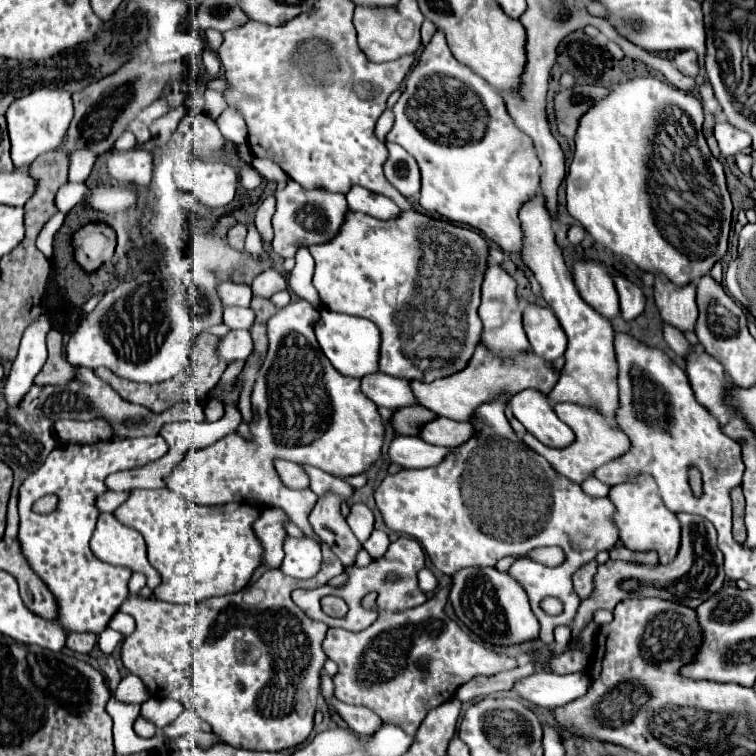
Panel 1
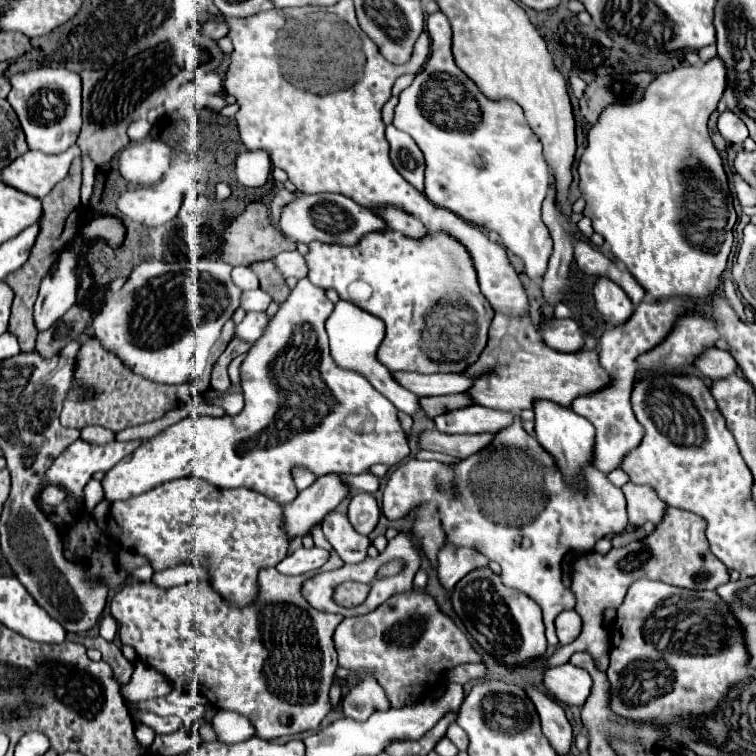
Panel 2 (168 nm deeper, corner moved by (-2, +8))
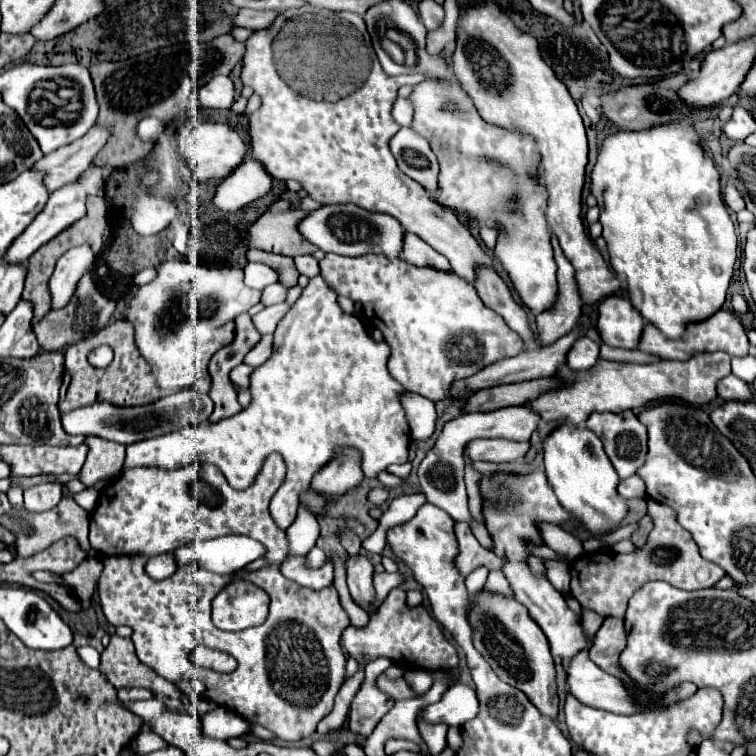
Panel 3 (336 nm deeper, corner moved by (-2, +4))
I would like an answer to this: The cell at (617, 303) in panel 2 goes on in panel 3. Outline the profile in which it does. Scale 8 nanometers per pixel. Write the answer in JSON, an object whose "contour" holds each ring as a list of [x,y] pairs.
{"contour":[[[612,294],[600,302],[596,330],[606,344],[636,350],[642,328],[644,318],[636,312],[628,298]]]}

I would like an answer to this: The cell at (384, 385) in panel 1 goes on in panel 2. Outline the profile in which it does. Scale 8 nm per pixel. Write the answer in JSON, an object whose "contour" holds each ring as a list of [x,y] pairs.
{"contour":[[[404,372],[394,374],[404,388],[412,388],[420,392],[420,396],[442,396],[442,394],[458,394],[472,388],[474,378],[466,374],[416,374]]]}

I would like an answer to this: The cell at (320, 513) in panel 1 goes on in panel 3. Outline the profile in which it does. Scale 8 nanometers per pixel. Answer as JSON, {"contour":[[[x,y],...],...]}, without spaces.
{"contour":[[[346,556],[346,578],[348,578],[348,588],[356,604],[362,608],[370,606],[370,600],[374,598],[374,588],[372,588],[372,574],[374,568],[366,556]]]}

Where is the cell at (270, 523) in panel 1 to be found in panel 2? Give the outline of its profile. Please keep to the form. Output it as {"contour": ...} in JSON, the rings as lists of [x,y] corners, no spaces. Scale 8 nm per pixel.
{"contour":[[[340,474],[320,476],[312,486],[302,490],[292,504],[284,506],[288,536],[304,536],[328,512],[336,510],[348,494],[350,486],[340,478]]]}

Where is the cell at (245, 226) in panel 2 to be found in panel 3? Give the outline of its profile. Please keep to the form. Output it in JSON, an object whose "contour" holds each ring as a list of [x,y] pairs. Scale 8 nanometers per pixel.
{"contour":[[[276,200],[250,228],[248,228],[248,232],[250,232],[250,244],[248,244],[248,248],[256,248],[256,250],[264,250],[264,252],[284,252],[286,250],[286,254],[282,254],[282,256],[298,256],[298,254],[312,254],[314,250],[316,250],[316,246],[314,244],[310,244],[310,242],[306,242],[300,234],[298,234],[298,230],[296,230],[296,224],[302,220],[302,216],[304,216],[306,212],[302,212],[302,210],[296,210],[288,200]]]}

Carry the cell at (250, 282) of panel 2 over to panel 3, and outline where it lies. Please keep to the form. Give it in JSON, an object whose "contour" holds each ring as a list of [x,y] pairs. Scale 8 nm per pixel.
{"contour":[[[246,264],[244,268],[244,284],[256,290],[264,290],[268,284],[276,282],[276,272],[264,264]]]}

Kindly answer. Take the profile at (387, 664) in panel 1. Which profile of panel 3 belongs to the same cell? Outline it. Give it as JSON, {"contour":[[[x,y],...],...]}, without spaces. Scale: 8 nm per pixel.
{"contour":[[[394,588],[388,594],[384,604],[378,608],[376,614],[370,616],[364,628],[348,626],[342,632],[342,648],[356,662],[362,660],[372,662],[380,656],[392,658],[396,662],[396,652],[398,652],[398,662],[410,662],[410,668],[420,668],[420,670],[452,670],[460,662],[456,648],[446,640],[438,620],[430,616],[430,612],[422,604],[408,606],[406,592],[402,588]]]}

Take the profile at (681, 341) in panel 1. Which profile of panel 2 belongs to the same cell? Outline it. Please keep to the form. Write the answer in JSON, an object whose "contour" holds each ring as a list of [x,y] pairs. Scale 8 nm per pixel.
{"contour":[[[712,348],[712,352],[704,352],[704,356],[696,360],[696,370],[714,382],[736,374],[736,368],[738,368],[736,360],[728,352],[718,348]]]}

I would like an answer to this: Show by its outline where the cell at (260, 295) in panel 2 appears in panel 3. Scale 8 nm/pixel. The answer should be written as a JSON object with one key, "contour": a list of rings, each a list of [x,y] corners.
{"contour":[[[276,282],[276,284],[270,284],[270,286],[266,286],[266,288],[262,290],[260,302],[262,302],[264,306],[272,306],[272,304],[284,302],[284,298],[286,298],[286,288],[284,288],[280,282]]]}

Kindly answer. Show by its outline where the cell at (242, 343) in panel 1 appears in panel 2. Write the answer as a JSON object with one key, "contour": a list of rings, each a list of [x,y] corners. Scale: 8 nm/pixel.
{"contour":[[[248,312],[246,318],[236,326],[236,334],[248,342],[256,342],[264,334],[268,322],[270,318],[266,312]]]}

